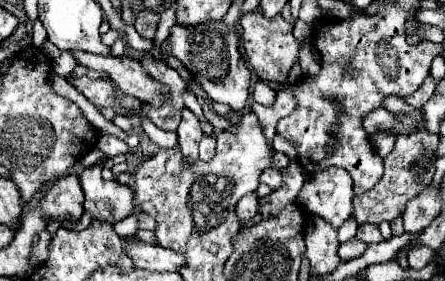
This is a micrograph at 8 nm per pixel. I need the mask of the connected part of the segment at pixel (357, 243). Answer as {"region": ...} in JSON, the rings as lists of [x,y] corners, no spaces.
{"region":[[[353,238],[353,240],[345,242],[345,244],[339,244],[339,250],[337,250],[337,252],[341,254],[341,260],[345,262],[345,260],[351,260],[351,258],[361,256],[365,248],[367,248],[367,244],[365,244],[365,242],[361,242],[361,240]]]}

